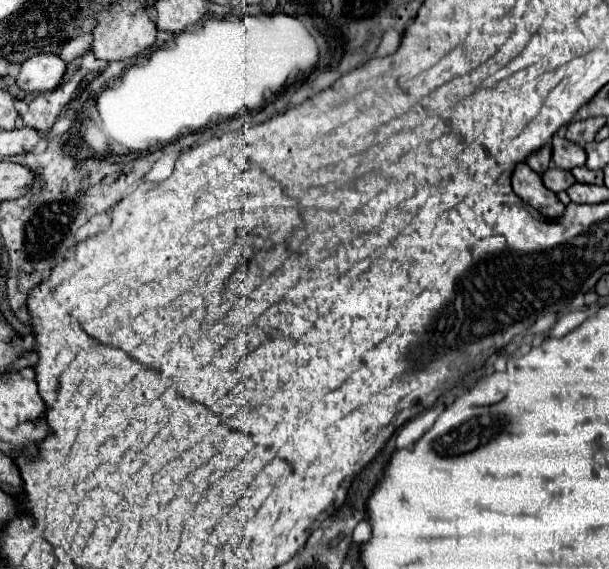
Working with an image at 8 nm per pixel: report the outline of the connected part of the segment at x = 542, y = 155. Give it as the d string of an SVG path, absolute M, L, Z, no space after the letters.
M545 144L541 150L537 150L535 154L531 154L531 156L527 158L527 164L529 164L535 172L543 174L543 172L551 166L551 144Z

